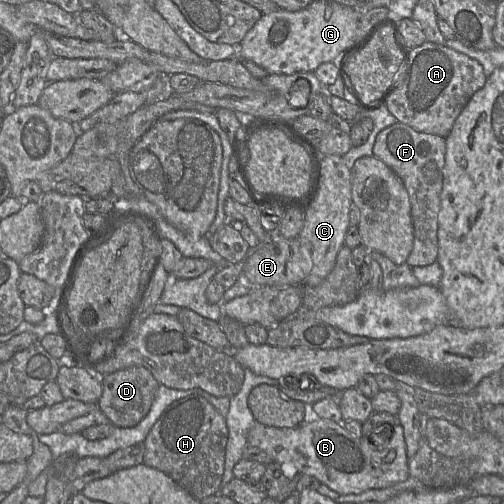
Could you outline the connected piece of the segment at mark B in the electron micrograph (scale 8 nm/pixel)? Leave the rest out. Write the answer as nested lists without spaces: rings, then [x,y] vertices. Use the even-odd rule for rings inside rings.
[[[309,415],[299,426],[277,428],[256,421],[247,436],[248,446],[260,448],[278,464],[291,462],[300,474],[316,478],[340,495],[358,494],[369,489],[384,488],[410,477],[404,428],[398,421],[383,449],[374,446],[369,438],[350,433],[343,423]]]

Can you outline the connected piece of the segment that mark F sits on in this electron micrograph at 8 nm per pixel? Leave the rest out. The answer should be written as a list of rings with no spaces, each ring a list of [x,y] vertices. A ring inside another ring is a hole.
[[[398,121],[376,137],[373,155],[387,164],[402,180],[411,203],[414,245],[407,259],[411,267],[428,266],[438,257],[438,216],[441,209],[446,139],[419,132]]]

